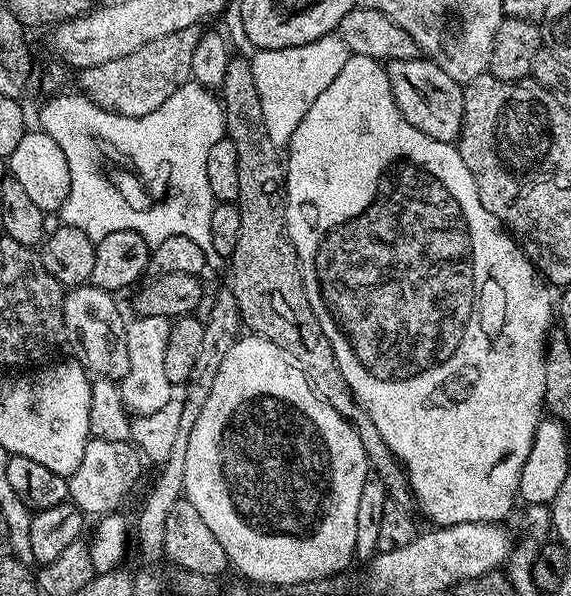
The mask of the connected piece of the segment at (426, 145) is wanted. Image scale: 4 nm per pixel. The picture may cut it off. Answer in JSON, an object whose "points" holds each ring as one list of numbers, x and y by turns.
{"points":[[348,56,345,67,341,67,337,79,333,83,329,83,329,87,325,87,325,91,321,91,321,95,317,95,317,99,313,99,313,107,309,107,309,111,305,111,305,119,301,119,297,131,293,131,291,141,285,146,285,198,287,234,296,251,296,259,299,261,299,271,303,277,309,307,313,307,313,315,317,315,317,323,321,323,321,331,325,331,325,339,329,339,329,343,333,347,333,355,337,355,337,367,341,367,341,375,345,375,345,383,349,383,360,407,367,412,369,419,373,419,373,427,377,427,377,431,381,431,381,439,385,439,389,451,393,451,395,458,401,461,403,468,407,470,407,478,417,505,419,501,424,515,436,526,477,523,478,521,502,522,504,520,502,517,510,515,511,508,514,507,515,501,517,502,519,497,521,471,525,467,525,459,529,459,529,451,535,447,535,432,545,413,543,404,545,359,547,358,549,330,552,328,550,325,553,325,553,293,551,297,550,291,552,292,552,290,549,288,548,282,541,276,535,264,527,258,527,254,520,249,519,242,487,210,485,203,481,203,477,183,473,179,469,167,465,167,465,159,461,159,458,148,452,143,441,143,437,139,429,139,429,135,421,135,421,131,417,131,417,127,413,127,413,123,409,123,403,118,393,99,393,91,389,87,386,68,371,57]]}

